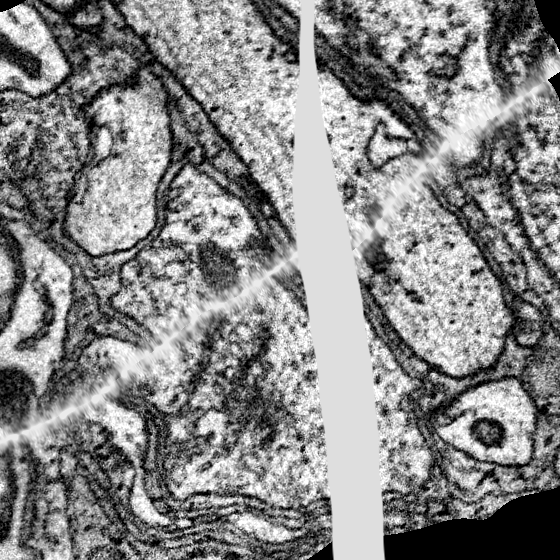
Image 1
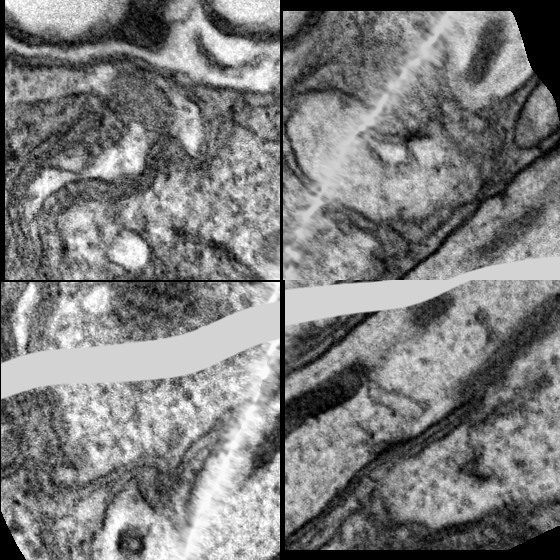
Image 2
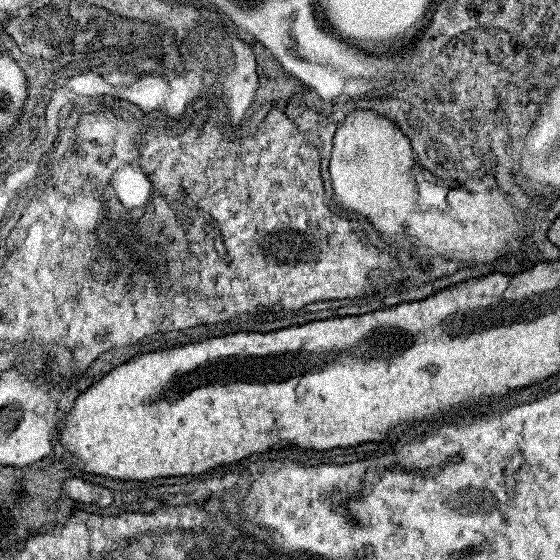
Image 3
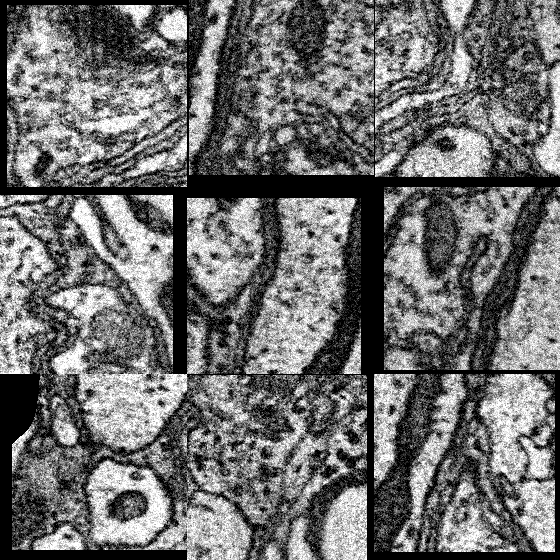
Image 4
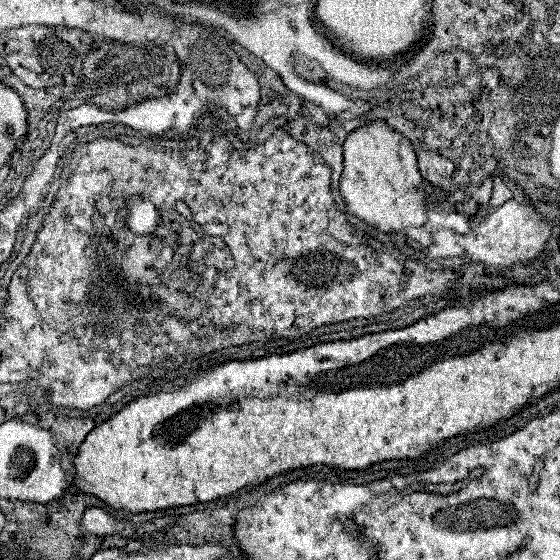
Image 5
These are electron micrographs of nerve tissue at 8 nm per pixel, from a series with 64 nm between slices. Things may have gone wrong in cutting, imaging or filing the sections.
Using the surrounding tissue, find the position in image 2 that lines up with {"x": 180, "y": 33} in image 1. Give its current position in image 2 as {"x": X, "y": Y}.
{"x": 507, "y": 228}

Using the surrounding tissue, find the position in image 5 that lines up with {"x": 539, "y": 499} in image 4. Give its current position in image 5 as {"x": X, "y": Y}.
{"x": 403, "y": 213}

